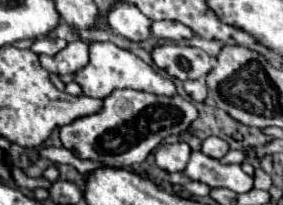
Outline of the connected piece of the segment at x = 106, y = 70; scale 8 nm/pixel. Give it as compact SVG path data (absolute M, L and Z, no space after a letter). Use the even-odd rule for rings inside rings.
M92 42L90 44L90 60L84 68L76 72L76 82L82 86L84 94L92 98L106 98L118 88L134 88L134 90L142 90L142 92L150 92L158 96L176 94L176 86L168 78L160 76L152 66L144 64L138 56L134 56L128 50L118 48L112 42Z

